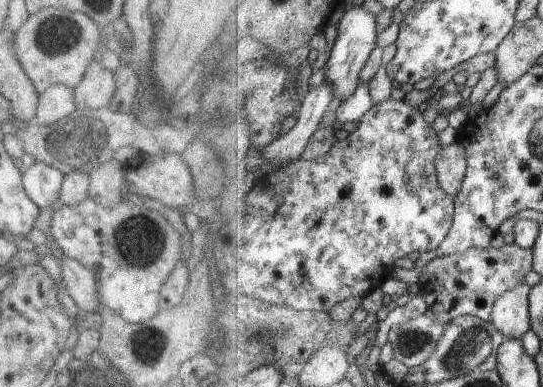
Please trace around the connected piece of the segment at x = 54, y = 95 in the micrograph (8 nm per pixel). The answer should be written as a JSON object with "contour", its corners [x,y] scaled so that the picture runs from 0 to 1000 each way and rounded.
{"contour":[[[107,217],[92,220],[81,240],[70,245],[64,295],[57,302],[55,320],[92,323],[133,287],[133,230]]]}

